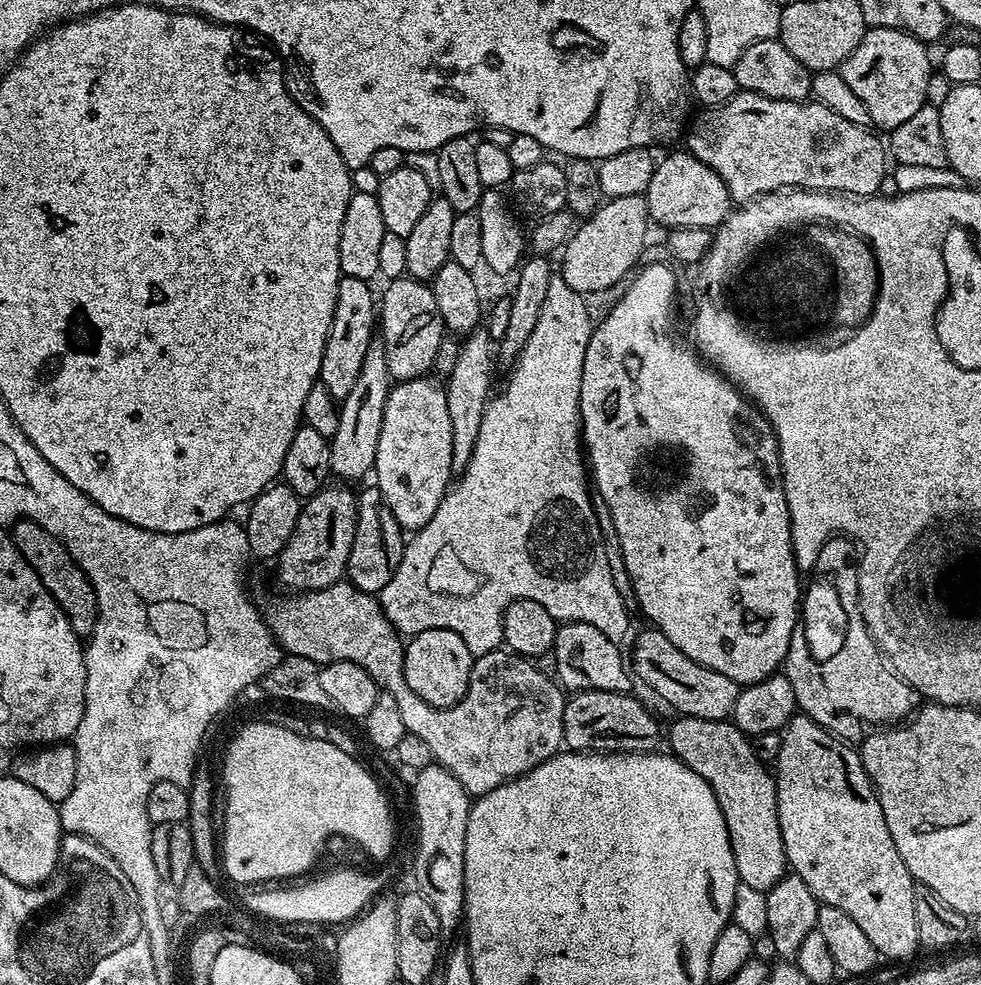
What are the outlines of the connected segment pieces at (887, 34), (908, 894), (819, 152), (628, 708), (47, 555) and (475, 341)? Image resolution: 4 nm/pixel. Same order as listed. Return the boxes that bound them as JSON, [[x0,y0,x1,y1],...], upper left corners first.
[[839,28,934,130],[774,714,921,960],[686,91,886,202],[563,691,662,752],[10,520,98,638],[445,326,496,476]]

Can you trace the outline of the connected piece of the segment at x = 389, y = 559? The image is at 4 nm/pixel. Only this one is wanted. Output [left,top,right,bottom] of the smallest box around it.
[347,486,406,594]

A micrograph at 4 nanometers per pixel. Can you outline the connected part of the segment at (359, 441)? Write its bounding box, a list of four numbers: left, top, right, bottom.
[330,338,393,482]

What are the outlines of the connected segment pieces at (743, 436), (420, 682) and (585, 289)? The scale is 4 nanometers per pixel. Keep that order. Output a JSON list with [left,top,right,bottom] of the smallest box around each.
[[580,264,802,686],[404,630,473,706],[560,195,650,296]]

